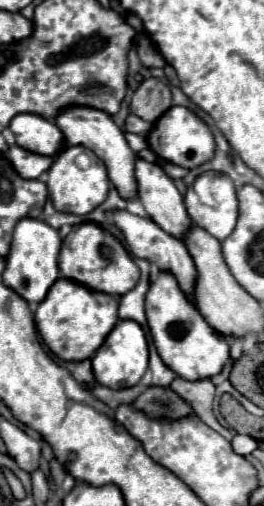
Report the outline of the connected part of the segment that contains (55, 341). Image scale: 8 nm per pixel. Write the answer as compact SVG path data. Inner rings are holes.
M58 278L34 314L36 328L46 346L64 362L82 362L94 356L104 338L118 322L118 300L110 294L90 290L74 280Z

